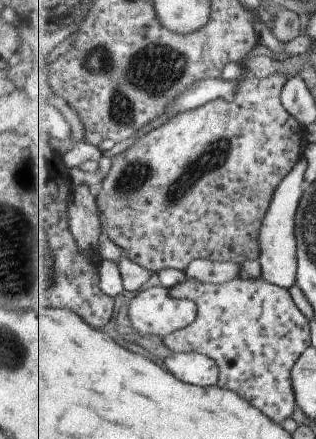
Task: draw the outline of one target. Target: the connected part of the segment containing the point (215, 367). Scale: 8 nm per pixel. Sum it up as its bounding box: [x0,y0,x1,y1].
[164,352,220,387]

